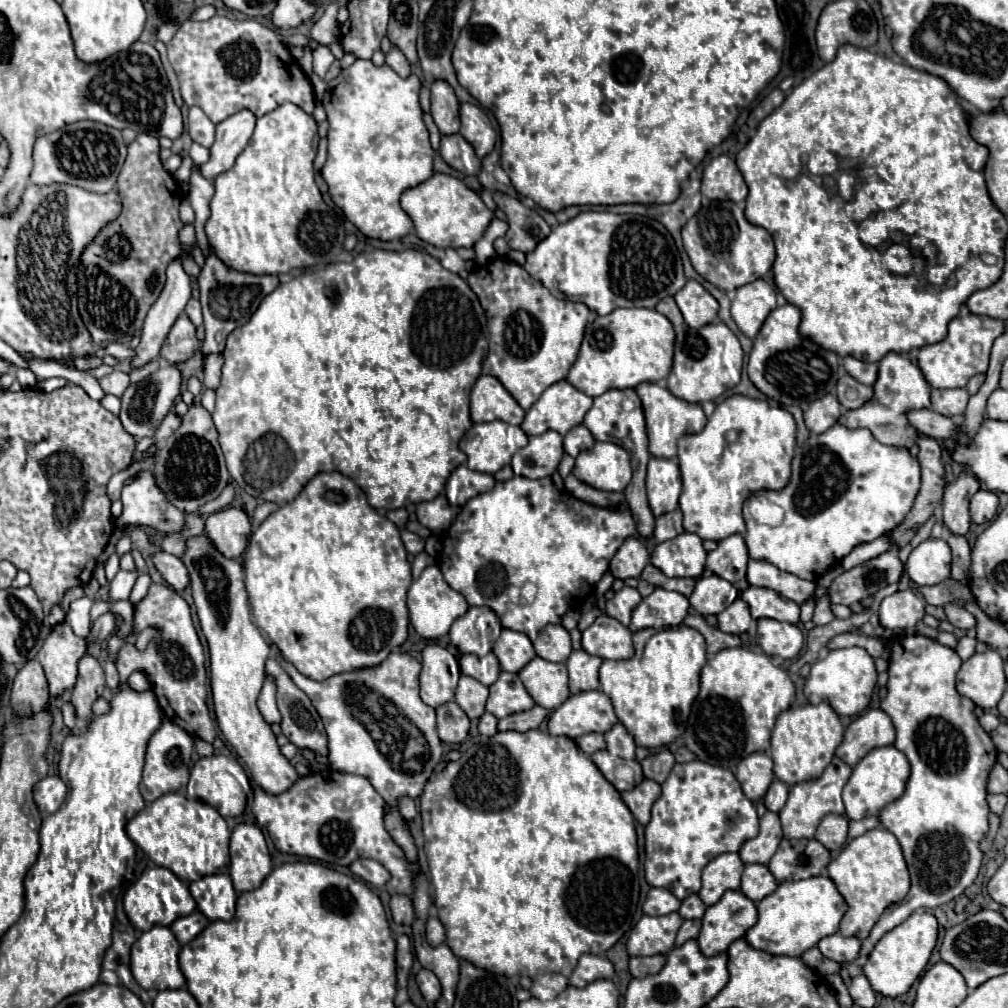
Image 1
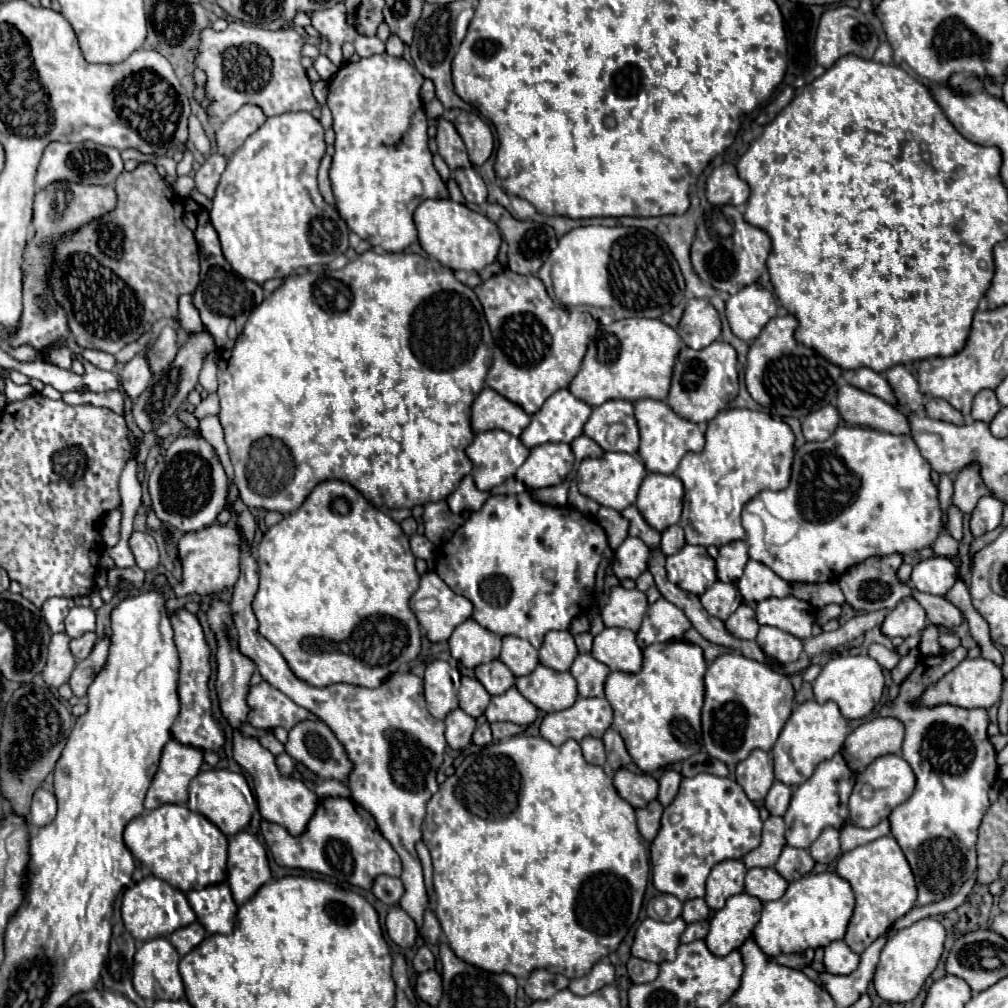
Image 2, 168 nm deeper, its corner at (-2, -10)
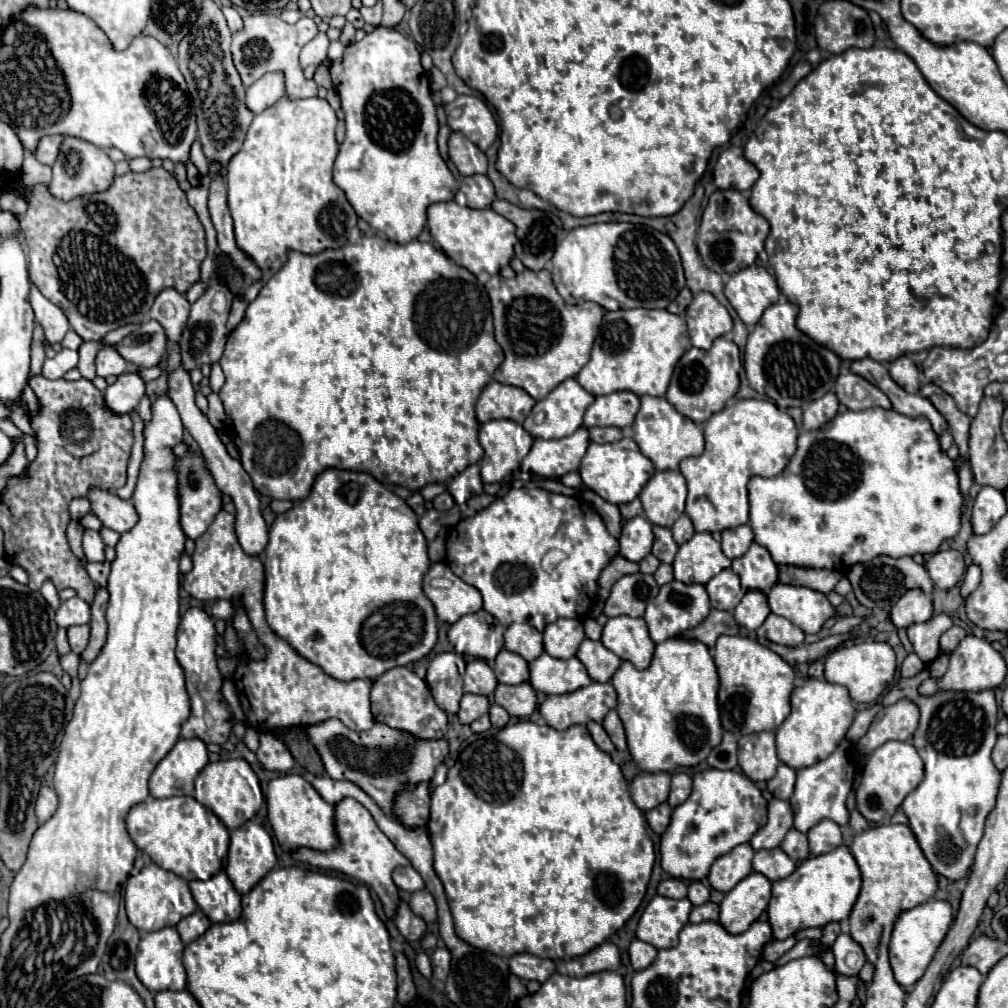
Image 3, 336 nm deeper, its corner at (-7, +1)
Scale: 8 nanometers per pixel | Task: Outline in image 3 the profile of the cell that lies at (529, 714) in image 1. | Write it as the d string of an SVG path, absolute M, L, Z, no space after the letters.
M493 705L491 709L489 709L489 717L491 717L491 723L493 723L493 727L497 727L497 729L501 729L501 727L505 727L507 723L509 723L509 713L503 709L503 707L499 707L499 705Z

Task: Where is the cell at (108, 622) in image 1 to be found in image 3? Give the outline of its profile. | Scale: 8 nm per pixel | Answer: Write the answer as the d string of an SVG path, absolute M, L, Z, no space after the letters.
M89 625L69 627L69 629L67 629L67 635L69 635L69 645L71 645L71 651L79 655L79 653L87 647L87 643L89 643Z

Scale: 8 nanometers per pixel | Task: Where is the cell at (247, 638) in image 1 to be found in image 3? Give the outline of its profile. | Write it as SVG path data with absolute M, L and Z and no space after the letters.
M281 775L269 781L267 787L267 811L269 823L275 837L285 851L295 847L311 847L319 851L329 851L337 845L335 825L333 825L333 805L329 805L309 781L301 775Z

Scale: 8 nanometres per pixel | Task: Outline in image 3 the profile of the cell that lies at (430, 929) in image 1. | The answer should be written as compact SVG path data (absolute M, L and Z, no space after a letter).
M427 889L415 891L409 899L409 907L413 909L415 915L419 915L425 923L435 923L437 921L437 907L433 901L433 895Z

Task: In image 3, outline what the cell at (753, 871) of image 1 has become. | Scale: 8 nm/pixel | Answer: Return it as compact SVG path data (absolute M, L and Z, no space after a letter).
M779 847L769 849L769 851L767 849L757 851L753 857L753 871L765 875L771 883L789 877L793 869L795 869L795 863Z

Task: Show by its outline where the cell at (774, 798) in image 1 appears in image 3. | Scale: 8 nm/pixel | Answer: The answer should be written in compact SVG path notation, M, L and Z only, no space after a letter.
M781 763L775 777L767 781L767 789L773 793L773 797L787 801L793 795L793 787L795 787L795 771Z

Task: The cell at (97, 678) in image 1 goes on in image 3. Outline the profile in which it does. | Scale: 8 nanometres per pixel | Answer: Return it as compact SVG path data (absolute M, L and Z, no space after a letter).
M99 589L95 595L95 601L91 603L91 639L87 649L81 653L81 659L85 663L93 663L93 657L101 653L107 637L107 621L105 621L105 609L109 603L109 593L107 589Z

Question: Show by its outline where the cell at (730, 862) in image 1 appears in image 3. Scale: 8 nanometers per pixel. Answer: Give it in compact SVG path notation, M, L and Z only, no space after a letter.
M749 843L737 845L731 853L719 857L709 871L709 885L715 891L727 893L731 891L741 879L745 879L751 873L751 859L753 859L753 849Z

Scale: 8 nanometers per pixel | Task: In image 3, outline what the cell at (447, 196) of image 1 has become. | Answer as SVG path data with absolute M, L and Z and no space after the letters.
M455 201L433 203L427 209L427 225L431 237L439 243L443 253L457 265L469 269L473 275L481 271L495 275L501 267L509 265L509 259L513 257L513 245L517 241L515 225L493 209L461 207Z

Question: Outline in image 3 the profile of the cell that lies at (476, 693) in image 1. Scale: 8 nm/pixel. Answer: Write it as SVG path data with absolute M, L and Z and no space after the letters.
M469 661L467 671L465 671L465 693L475 693L475 695L491 695L497 687L497 679L493 669L481 661Z

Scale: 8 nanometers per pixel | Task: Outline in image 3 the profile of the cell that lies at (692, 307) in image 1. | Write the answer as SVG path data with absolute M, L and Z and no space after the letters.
M699 293L693 297L685 313L685 323L691 343L699 349L709 349L713 339L733 329L727 309L711 293Z

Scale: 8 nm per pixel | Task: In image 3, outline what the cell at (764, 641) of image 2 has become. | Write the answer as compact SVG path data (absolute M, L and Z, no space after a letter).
M771 613L765 623L757 629L757 637L761 639L769 639L773 643L779 643L779 645L789 645L789 647L797 647L803 643L805 639L805 633L793 625L791 621L787 621L785 617L779 617L775 613Z

